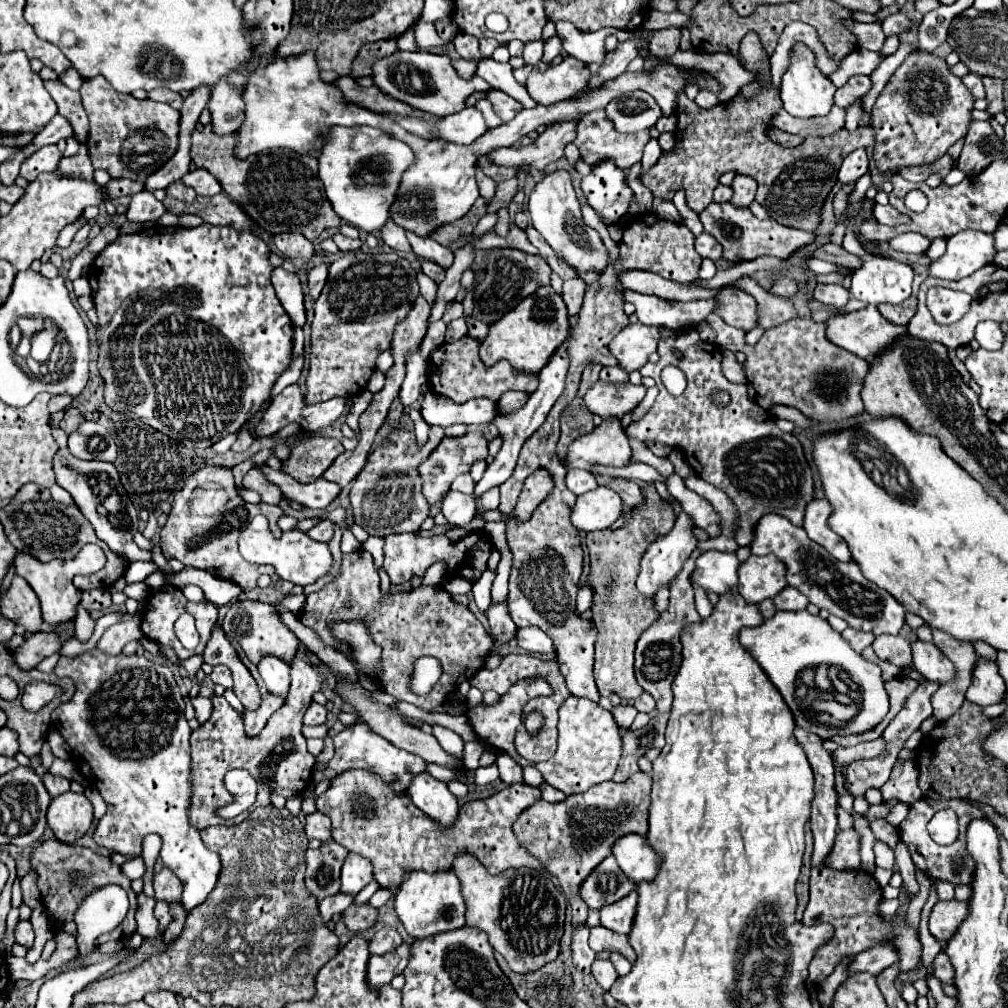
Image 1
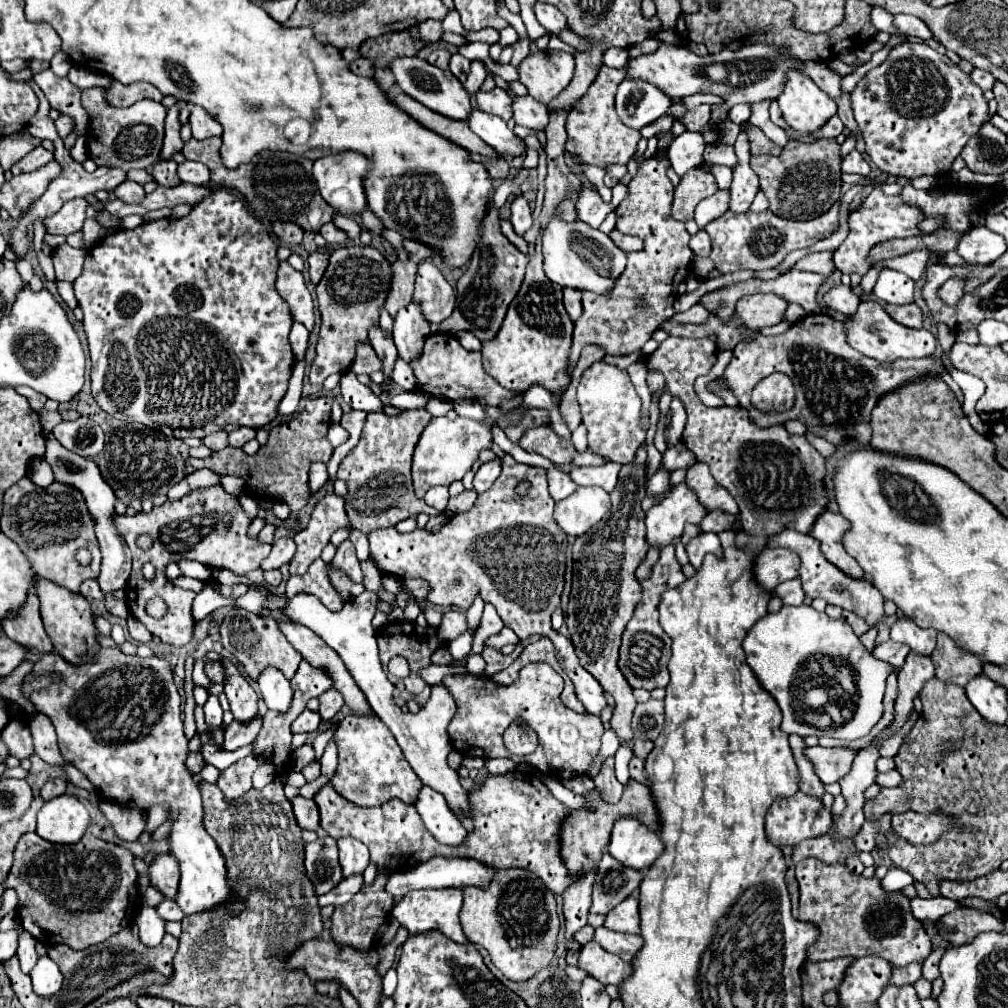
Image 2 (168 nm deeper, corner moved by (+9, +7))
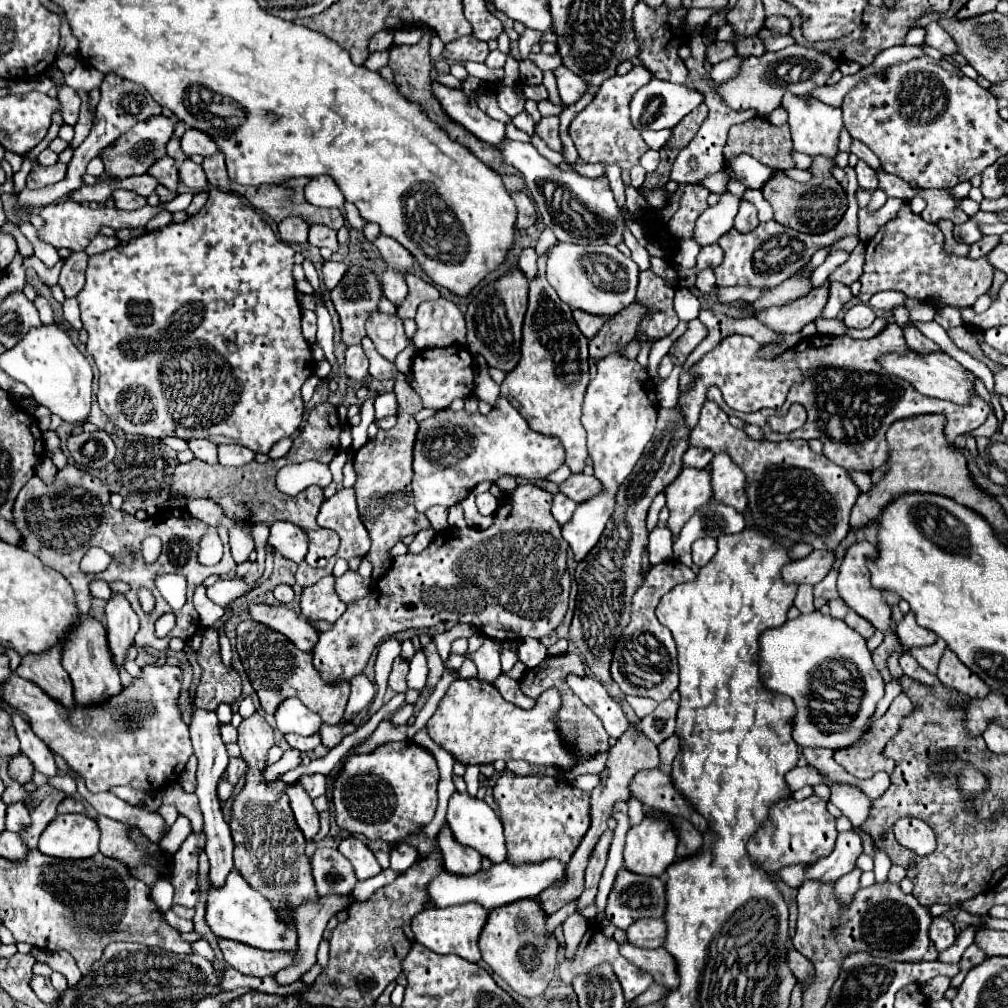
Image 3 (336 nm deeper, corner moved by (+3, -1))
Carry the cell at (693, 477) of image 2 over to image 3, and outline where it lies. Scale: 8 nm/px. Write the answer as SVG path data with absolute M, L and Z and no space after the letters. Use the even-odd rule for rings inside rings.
M719 453L713 457L709 473L711 473L713 499L731 505L735 511L743 513L747 507L743 471L725 453Z

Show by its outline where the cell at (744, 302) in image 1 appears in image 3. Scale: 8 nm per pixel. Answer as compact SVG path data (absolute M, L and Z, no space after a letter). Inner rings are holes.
M827 283L811 289L811 293L807 297L801 297L799 301L791 301L787 305L777 305L771 309L759 309L755 317L765 327L769 327L779 335L799 333L803 325L811 323L821 315L825 301L827 301Z

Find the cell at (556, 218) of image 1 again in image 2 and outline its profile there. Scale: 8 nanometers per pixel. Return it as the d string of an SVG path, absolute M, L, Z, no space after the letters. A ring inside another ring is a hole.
M553 217L543 233L543 255L545 255L545 275L561 285L581 291L593 291L593 293L611 293L615 281L621 277L627 255L621 251L609 235L589 229L589 225L581 225L581 221L575 223L563 223L559 217Z

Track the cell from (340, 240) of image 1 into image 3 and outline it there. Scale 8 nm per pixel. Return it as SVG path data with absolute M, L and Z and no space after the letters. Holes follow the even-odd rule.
M313 225L309 229L309 243L315 247L329 247L331 251L337 251L337 231L323 225Z

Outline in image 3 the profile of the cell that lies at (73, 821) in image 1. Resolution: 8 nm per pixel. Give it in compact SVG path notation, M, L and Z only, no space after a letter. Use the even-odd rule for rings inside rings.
M83 813L57 815L41 833L37 849L61 859L85 859L99 853L99 827Z

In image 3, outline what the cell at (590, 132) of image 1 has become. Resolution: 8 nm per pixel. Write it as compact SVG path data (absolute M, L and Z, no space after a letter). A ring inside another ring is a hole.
M633 67L625 75L613 75L607 81L603 81L595 99L581 113L577 113L577 117L569 125L569 135L579 151L579 157L585 163L591 163L591 165L599 163L603 167L617 165L623 171L629 171L639 163L641 155L649 147L643 141L641 133L633 129L629 121L629 101L633 93L639 87L643 87L649 79L651 79L651 73L647 73L647 69L643 67Z

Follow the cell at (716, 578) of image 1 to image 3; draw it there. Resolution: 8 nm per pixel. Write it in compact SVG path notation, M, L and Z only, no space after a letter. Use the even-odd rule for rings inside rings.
M701 537L693 543L693 563L697 567L707 565L715 553L717 553L717 539L713 537Z

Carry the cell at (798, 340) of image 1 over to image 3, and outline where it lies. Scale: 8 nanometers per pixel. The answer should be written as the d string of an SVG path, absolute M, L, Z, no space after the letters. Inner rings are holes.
M887 323L885 329L871 339L851 339L851 337L831 337L831 335L811 335L799 341L799 345L787 349L777 361L795 361L803 373L803 381L791 387L787 401L783 403L785 411L791 403L801 403L807 409L807 421L801 429L781 435L773 433L767 427L767 417L771 409L759 409L755 413L739 413L731 409L719 389L711 387L707 391L707 399L715 401L727 415L735 415L747 423L761 427L761 433L767 441L783 441L783 439L819 439L823 443L823 455L843 469L859 469L859 471L875 471L887 461L887 443L885 431L893 421L921 415L921 413L945 413L951 423L945 425L945 437L949 443L955 441L959 433L969 433L985 423L993 407L981 399L977 393L971 397L967 405L955 405L951 401L935 399L921 395L911 383L889 375L877 363L877 357L887 351L903 353L907 349L905 341L901 341L901 327L897 323Z

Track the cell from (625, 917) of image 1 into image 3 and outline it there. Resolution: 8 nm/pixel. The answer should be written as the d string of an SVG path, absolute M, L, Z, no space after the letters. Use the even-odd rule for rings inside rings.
M647 917L647 919L639 919L639 921L631 923L625 933L627 933L627 941L631 945L655 949L655 947L661 947L663 945L665 923L663 923L663 919Z

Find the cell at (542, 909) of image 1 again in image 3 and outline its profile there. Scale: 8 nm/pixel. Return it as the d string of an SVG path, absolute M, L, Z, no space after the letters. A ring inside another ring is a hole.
M539 899L513 901L511 905L503 905L499 909L491 909L487 915L487 925L483 925L483 933L479 935L479 949L483 961L509 983L513 991L523 997L543 995L549 981L555 975L557 967L557 937L555 933L547 933L547 913L539 905Z

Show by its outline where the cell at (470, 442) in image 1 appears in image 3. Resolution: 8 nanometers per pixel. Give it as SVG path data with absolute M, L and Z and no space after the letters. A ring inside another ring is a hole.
M501 397L489 415L469 415L465 411L439 411L435 417L421 421L415 461L413 461L413 495L415 509L427 511L431 505L451 507L463 501L481 481L495 481L509 473L523 479L543 479L563 465L563 445L555 437L543 437L531 431L521 413Z

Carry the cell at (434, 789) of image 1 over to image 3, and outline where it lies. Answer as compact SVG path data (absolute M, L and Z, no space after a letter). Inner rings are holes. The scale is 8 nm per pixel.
M443 825L439 829L437 843L441 847L447 871L459 873L459 875L473 875L481 869L479 853L475 853L475 849L469 849L467 845L459 845L459 841L455 841L449 825Z

